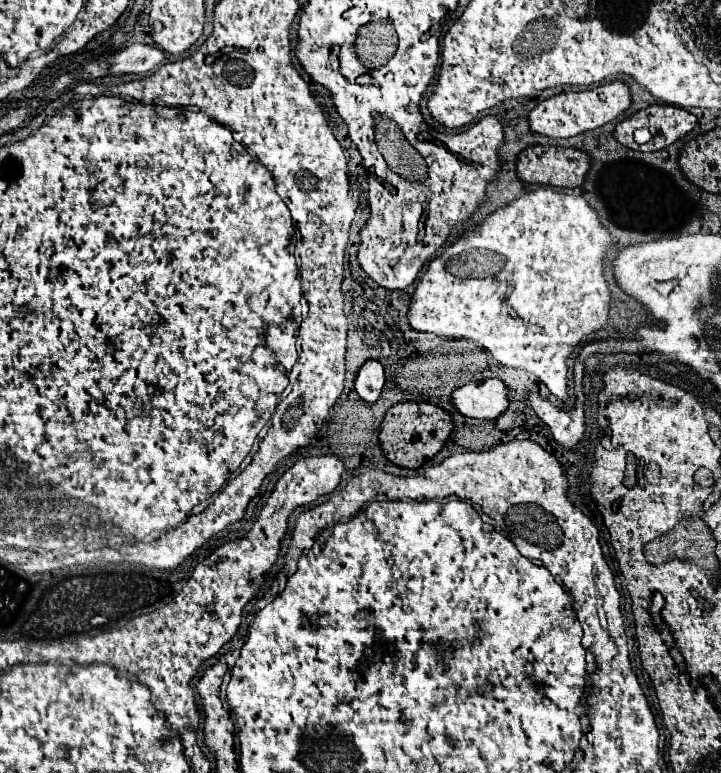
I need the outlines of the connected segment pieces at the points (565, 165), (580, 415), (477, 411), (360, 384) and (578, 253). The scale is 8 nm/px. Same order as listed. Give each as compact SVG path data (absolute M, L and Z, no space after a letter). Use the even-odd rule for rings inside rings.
M534 145L518 155L518 177L524 183L554 187L580 187L588 173L590 159L574 147Z
M578 361L578 367L574 365L576 405L572 411L562 411L560 407L554 407L539 393L531 393L526 398L534 412L538 413L538 417L550 427L554 439L568 451L574 451L584 439L584 401L586 401L584 377L586 377L586 363Z
M500 379L466 383L452 393L456 409L474 419L498 419L510 405L510 389Z
M368 359L358 371L354 387L360 395L360 399L364 399L368 403L374 403L380 397L380 391L384 387L384 383L386 383L386 375L384 375L382 363L376 361L376 359Z
M544 187L530 191L530 195L520 195L504 209L492 213L480 227L462 235L458 243L430 261L428 271L416 285L408 321L418 331L470 339L486 347L504 367L534 373L552 395L568 401L568 357L582 345L580 339L598 333L610 321L608 305L612 295L604 279L604 257L614 243L612 233L600 223L600 215L596 215L584 195Z

